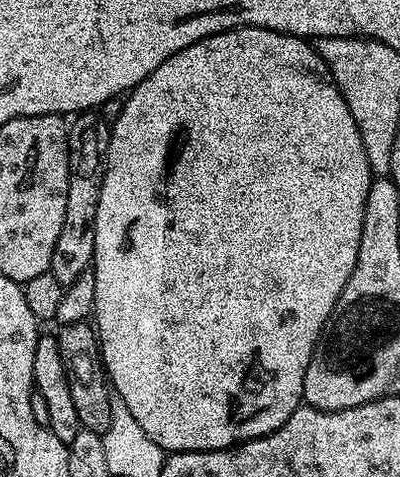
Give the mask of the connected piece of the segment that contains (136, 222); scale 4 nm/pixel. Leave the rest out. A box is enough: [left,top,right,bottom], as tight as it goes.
[92,27,372,453]

